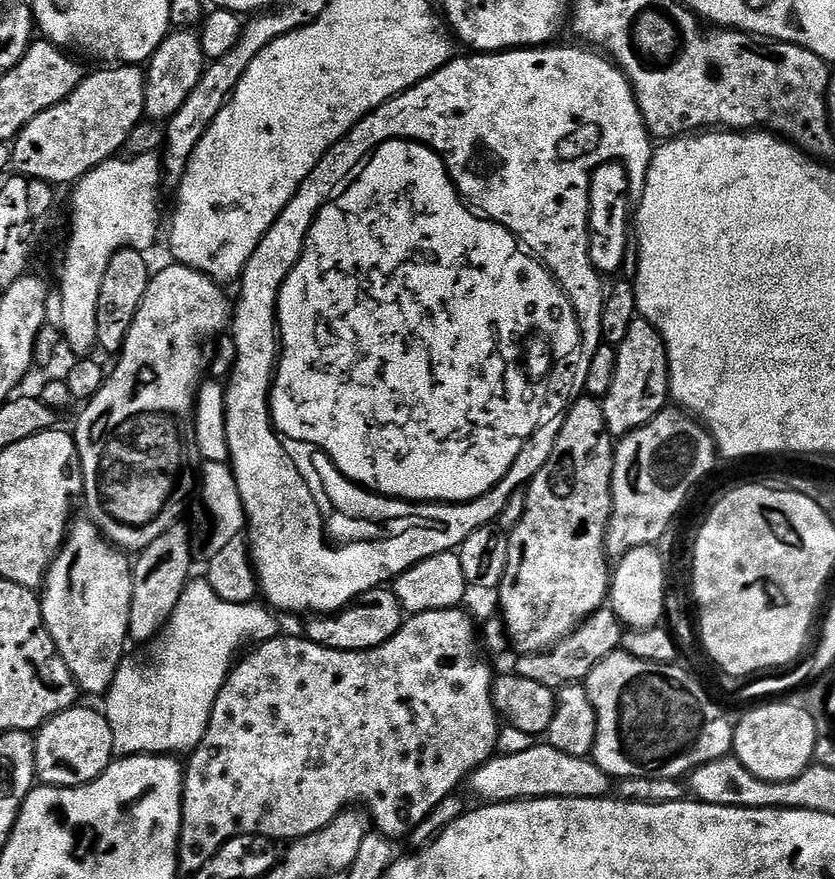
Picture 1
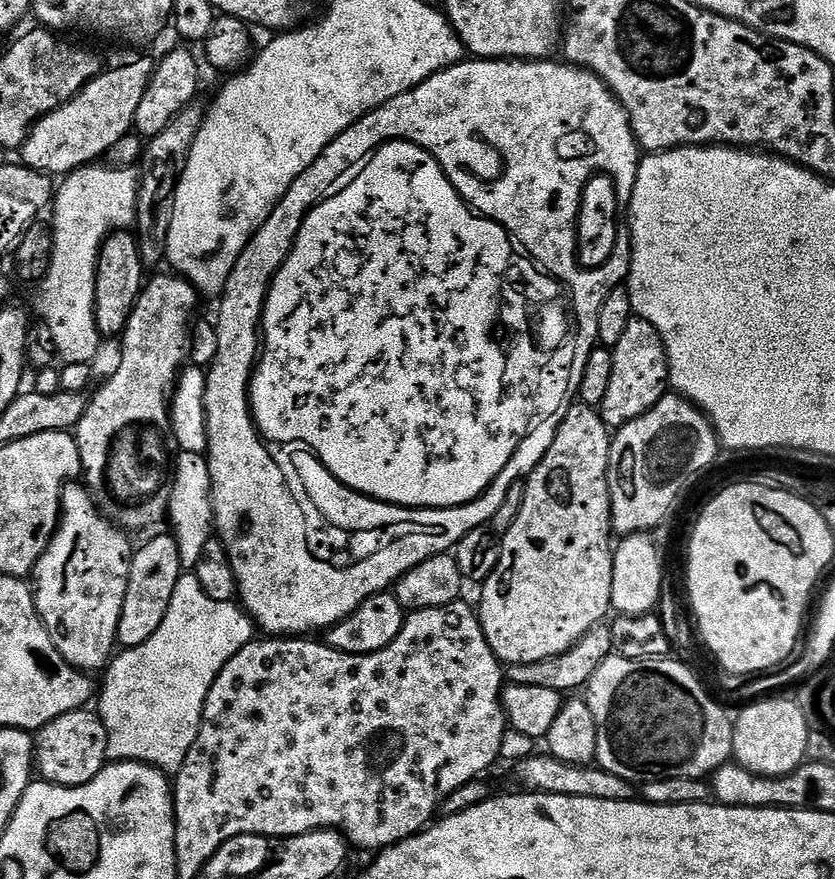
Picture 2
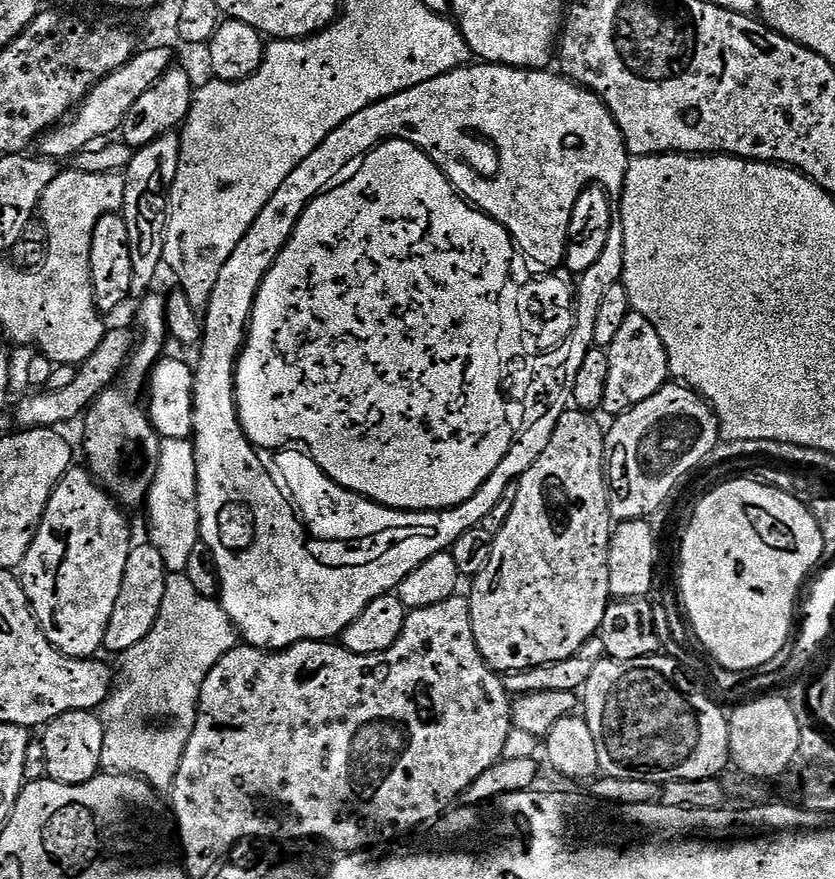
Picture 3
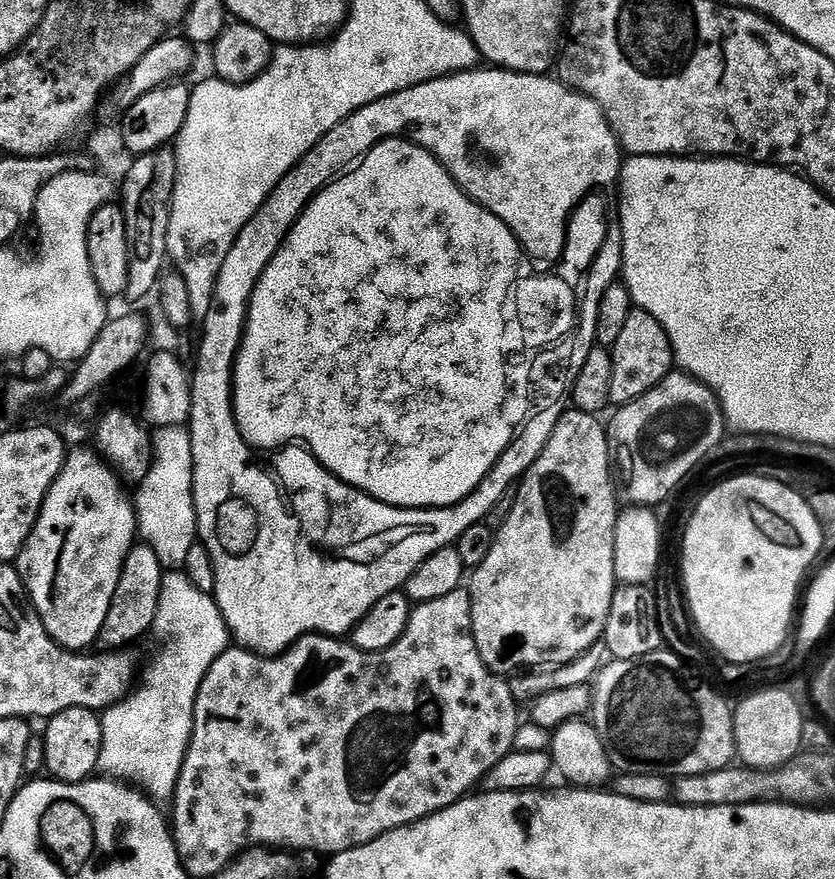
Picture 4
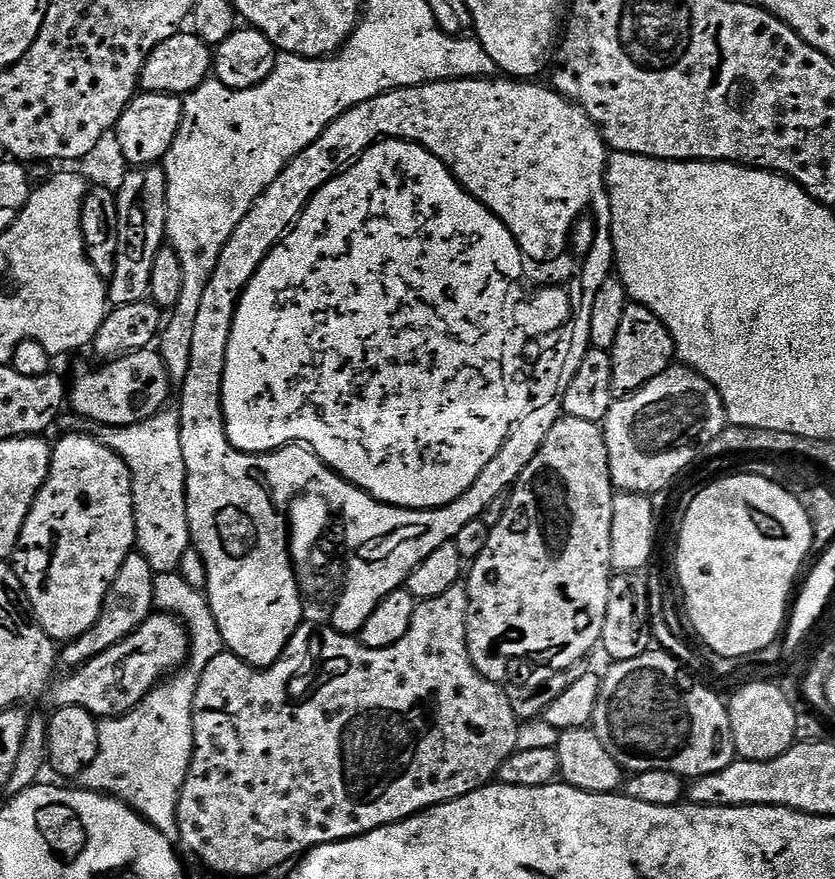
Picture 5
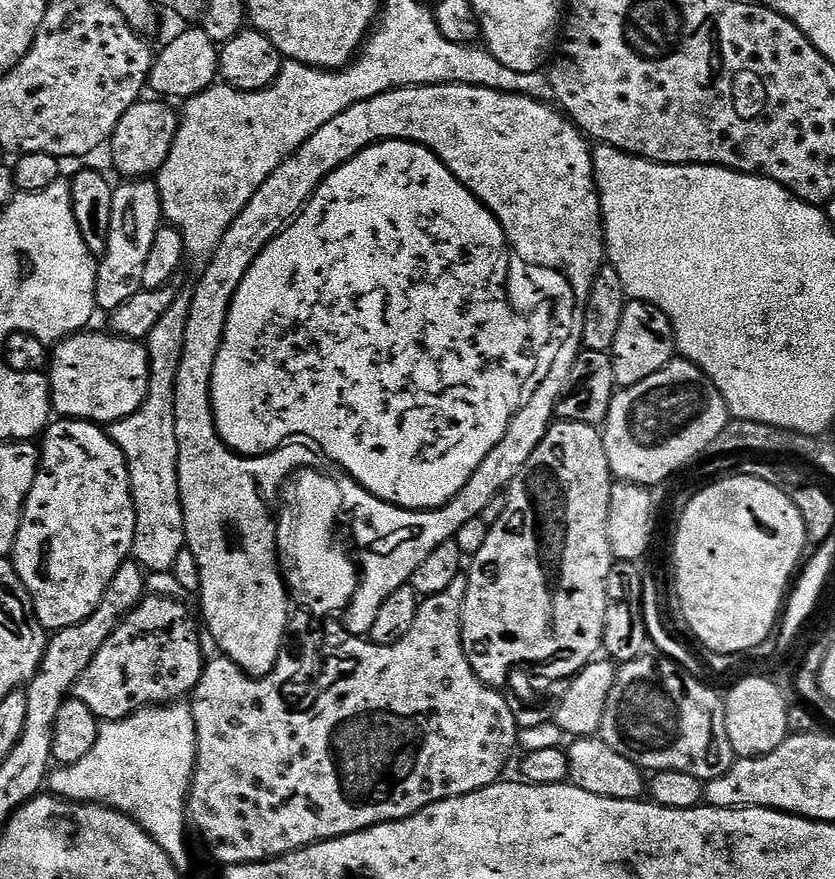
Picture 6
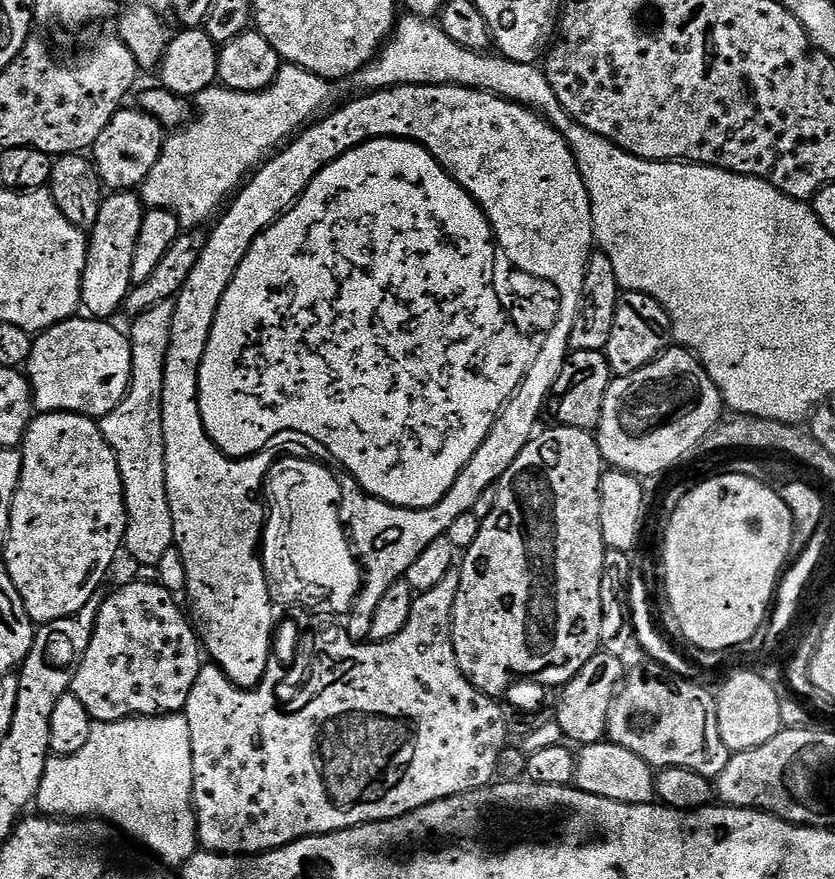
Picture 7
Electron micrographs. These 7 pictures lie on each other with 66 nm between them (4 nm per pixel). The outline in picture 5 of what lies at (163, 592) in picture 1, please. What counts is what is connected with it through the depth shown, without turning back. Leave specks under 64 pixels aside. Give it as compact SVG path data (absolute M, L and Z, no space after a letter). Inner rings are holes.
M135 550L131 552L126 562L122 562L122 570L118 570L118 578L114 585L116 604L105 603L96 625L86 630L84 636L79 636L76 640L63 645L58 656L59 663L63 667L65 664L68 670L81 668L87 660L93 660L95 656L102 654L107 648L117 644L119 640L124 640L134 630L138 630L138 626L142 626L142 622L146 622L146 618L154 612L155 577L156 573L152 571L150 562L146 562L146 558L142 558L140 552Z

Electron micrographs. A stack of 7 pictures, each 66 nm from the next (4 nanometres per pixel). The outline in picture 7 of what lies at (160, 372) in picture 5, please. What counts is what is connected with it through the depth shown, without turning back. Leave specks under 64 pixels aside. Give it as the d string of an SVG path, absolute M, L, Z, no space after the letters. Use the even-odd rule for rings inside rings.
M77 314L35 337L36 345L26 365L34 404L41 413L76 412L103 418L128 397L132 386L132 346L128 336L104 318Z

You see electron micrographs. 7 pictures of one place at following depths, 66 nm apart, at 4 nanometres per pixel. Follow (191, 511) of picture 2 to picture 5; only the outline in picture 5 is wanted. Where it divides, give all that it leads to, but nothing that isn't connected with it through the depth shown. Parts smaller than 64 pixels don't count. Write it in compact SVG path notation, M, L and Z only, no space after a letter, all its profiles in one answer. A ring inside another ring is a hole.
M162 410L150 418L125 428L105 427L102 439L126 462L132 475L132 497L136 519L135 551L150 562L152 571L174 572L182 554L191 545L186 518L186 462L182 458L179 411Z

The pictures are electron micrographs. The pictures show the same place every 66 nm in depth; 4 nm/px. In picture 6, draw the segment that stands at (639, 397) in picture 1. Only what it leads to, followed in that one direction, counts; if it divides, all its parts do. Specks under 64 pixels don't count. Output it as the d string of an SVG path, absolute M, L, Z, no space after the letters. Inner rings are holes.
M629 300L622 310L622 322L618 326L618 335L614 338L611 350L614 378L620 388L629 388L650 374L658 374L662 366L666 366L677 355L676 335L671 322L653 304L641 300Z

